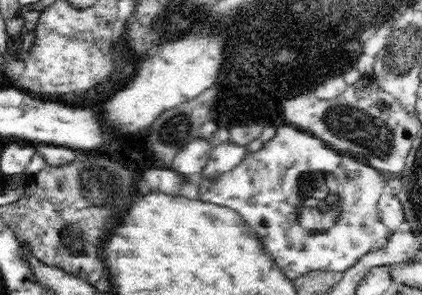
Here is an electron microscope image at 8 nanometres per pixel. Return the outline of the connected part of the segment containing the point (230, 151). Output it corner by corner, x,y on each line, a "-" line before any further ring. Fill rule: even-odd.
225,142
211,148
209,161
201,175
205,178
217,178
219,175
235,169
245,159
249,151
243,145

